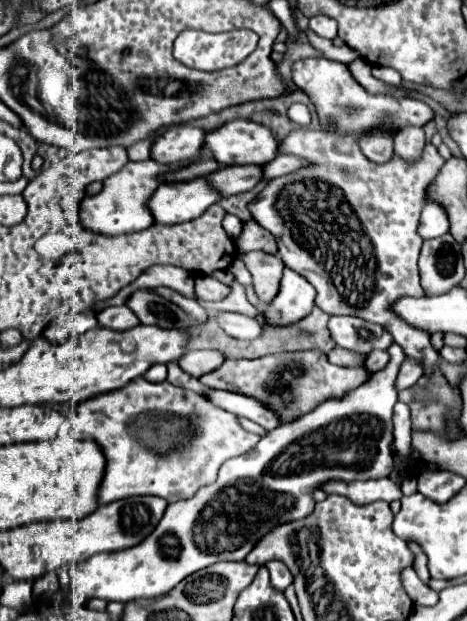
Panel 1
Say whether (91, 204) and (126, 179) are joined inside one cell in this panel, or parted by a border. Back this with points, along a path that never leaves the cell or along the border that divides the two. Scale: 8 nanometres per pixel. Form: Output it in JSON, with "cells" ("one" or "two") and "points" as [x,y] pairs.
{"cells":"one","points":[[95,200]]}

